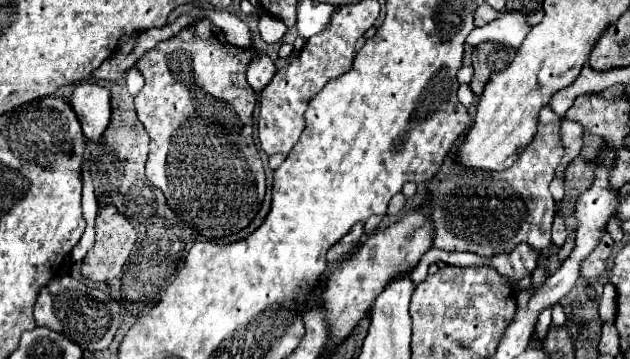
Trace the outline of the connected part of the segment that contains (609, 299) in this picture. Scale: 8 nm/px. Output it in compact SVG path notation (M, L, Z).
M604 285L602 289L602 297L600 297L600 317L604 323L614 323L614 287L612 285Z

